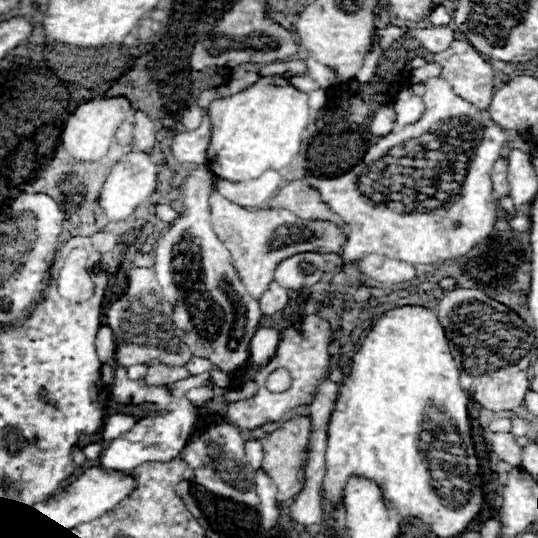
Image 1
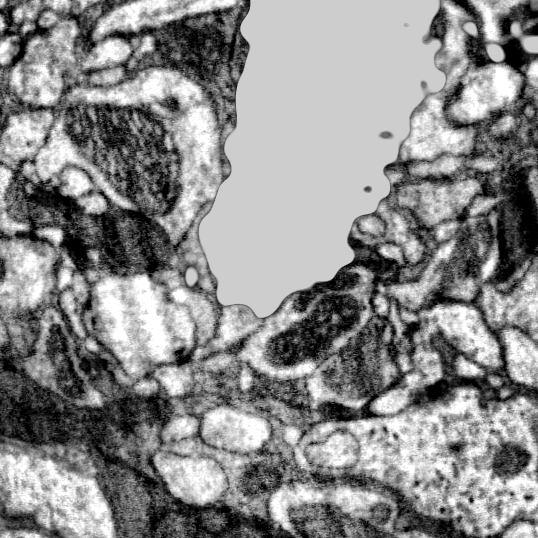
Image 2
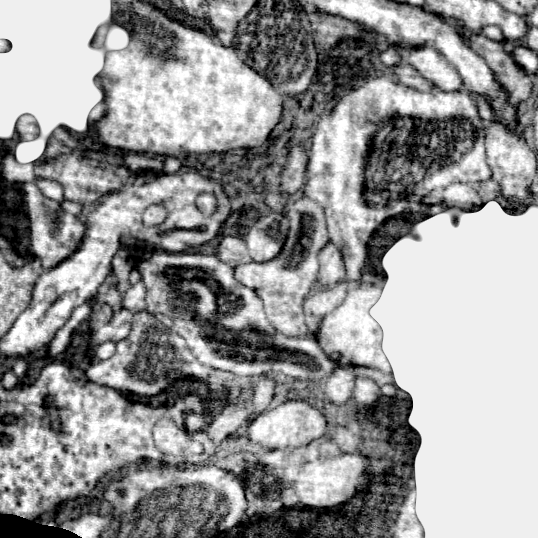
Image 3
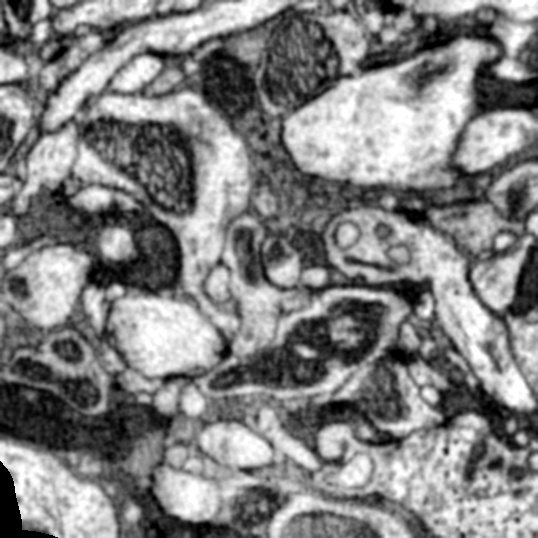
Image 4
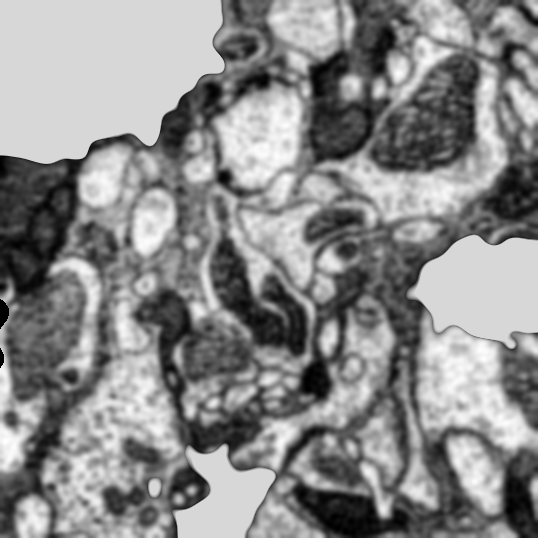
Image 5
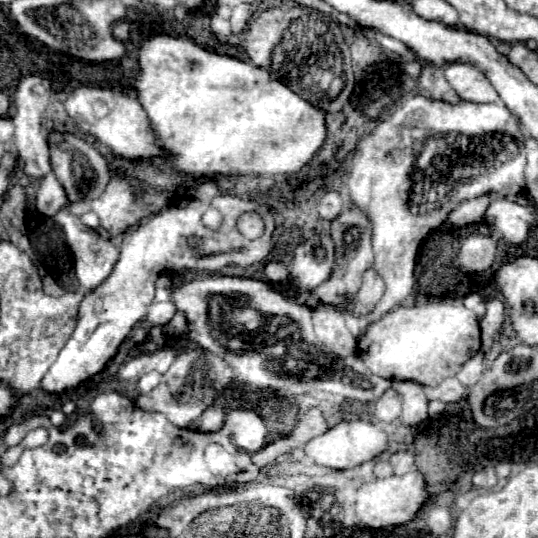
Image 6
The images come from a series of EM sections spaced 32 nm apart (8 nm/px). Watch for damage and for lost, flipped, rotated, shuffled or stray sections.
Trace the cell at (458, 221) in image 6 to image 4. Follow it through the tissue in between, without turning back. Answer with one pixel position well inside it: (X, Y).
(126, 203)

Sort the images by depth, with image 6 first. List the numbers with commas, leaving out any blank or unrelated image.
6, 4, 3, 5, 1, 2

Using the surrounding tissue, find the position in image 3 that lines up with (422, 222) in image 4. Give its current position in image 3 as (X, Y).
(134, 182)

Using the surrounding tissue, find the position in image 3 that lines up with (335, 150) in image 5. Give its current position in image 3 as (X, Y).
(370, 249)

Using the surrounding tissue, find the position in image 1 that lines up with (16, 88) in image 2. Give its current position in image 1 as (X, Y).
(518, 82)

